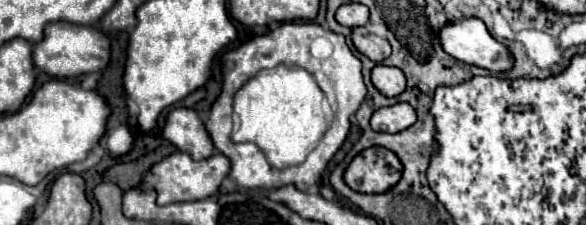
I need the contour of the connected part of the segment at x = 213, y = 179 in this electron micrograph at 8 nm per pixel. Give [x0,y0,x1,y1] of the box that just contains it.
[142,151,232,205]

